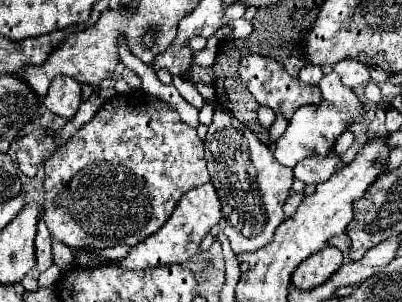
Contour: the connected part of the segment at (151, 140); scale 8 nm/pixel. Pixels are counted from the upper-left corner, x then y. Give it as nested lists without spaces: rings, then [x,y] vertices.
[[[130,91],[130,93],[118,93],[114,97],[110,97],[100,109],[98,113],[92,117],[90,123],[86,123],[64,147],[60,147],[46,163],[44,163],[44,211],[42,211],[42,219],[46,221],[52,237],[68,247],[84,247],[84,249],[106,249],[106,247],[116,247],[116,245],[136,245],[140,241],[144,241],[146,237],[150,237],[152,233],[156,233],[172,215],[172,211],[176,209],[178,199],[194,189],[196,185],[204,185],[210,181],[208,169],[206,169],[206,161],[204,161],[204,141],[198,137],[194,127],[188,127],[186,123],[180,121],[178,113],[174,107],[170,107],[168,103],[160,101],[158,97],[152,97],[144,91]]]

